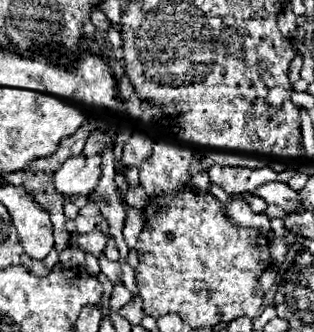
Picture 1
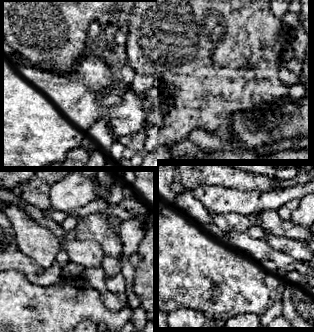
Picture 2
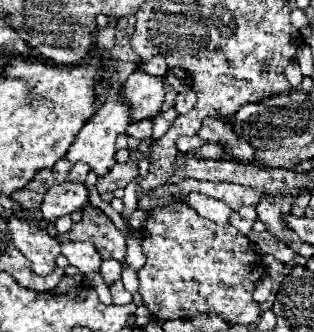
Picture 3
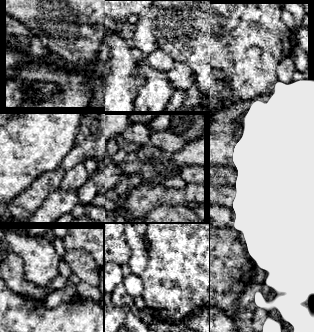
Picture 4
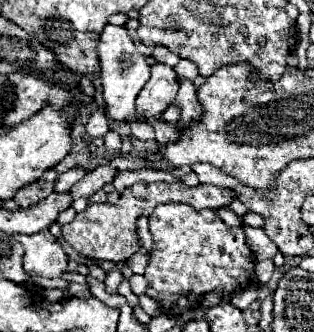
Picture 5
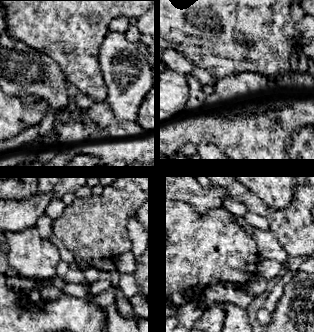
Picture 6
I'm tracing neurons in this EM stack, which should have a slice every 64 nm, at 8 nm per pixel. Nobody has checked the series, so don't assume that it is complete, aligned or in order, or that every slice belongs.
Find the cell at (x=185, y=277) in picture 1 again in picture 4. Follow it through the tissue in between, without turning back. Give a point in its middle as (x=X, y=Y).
(x=193, y=264)

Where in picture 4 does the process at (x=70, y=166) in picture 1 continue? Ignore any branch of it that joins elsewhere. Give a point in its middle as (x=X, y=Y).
(x=60, y=202)

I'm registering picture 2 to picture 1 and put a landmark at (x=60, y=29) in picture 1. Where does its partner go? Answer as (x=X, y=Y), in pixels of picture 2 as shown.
(x=58, y=30)

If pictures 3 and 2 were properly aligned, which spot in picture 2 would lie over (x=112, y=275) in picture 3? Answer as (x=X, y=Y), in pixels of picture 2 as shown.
(x=113, y=274)

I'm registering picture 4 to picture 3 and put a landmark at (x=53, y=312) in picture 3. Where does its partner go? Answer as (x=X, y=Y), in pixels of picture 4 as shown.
(x=51, y=320)

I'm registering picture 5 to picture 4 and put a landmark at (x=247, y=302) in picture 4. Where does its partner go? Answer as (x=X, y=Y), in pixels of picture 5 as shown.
(x=254, y=302)

